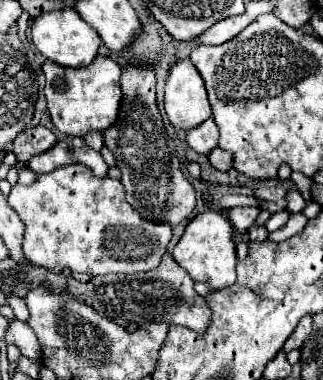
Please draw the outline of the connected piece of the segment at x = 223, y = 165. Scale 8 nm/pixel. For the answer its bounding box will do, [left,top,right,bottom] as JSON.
[208,149,232,171]

